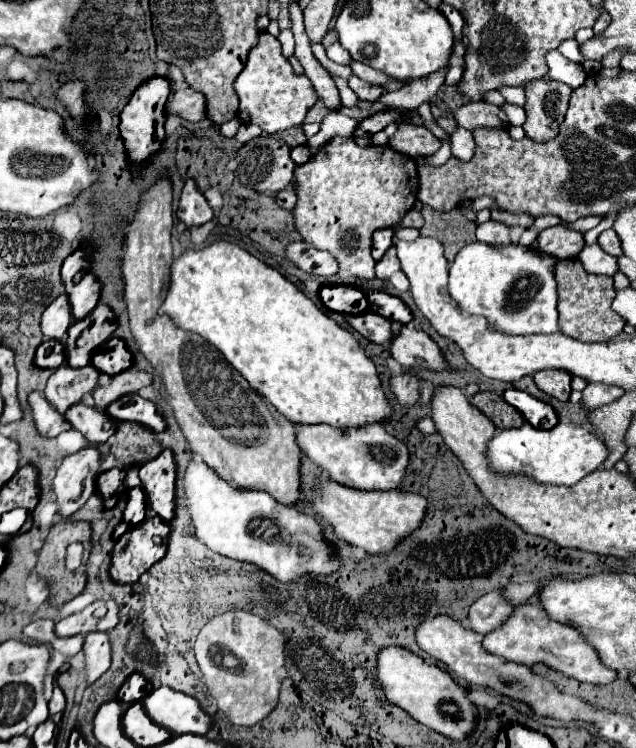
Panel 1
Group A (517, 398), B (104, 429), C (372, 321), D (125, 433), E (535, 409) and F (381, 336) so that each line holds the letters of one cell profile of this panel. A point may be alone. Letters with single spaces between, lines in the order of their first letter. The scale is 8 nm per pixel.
A E
B
C F
D

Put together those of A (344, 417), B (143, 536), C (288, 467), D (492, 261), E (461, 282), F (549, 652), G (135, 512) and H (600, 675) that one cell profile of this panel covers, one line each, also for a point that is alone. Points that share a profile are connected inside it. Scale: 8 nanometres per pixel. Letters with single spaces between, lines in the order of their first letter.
A
B
C
D E
F H
G

